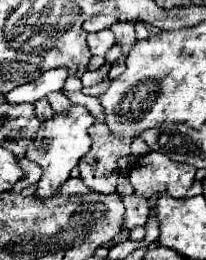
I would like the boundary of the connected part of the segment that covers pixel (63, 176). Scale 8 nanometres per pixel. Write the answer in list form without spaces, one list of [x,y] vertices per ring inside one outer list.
[[[71,106],[67,112],[55,112],[51,120],[41,122],[39,130],[35,132],[33,142],[25,150],[25,158],[37,162],[43,170],[41,180],[37,182],[37,196],[49,198],[67,178],[69,172],[77,166],[77,162],[91,150],[87,128],[95,122],[91,112],[85,106]]]

